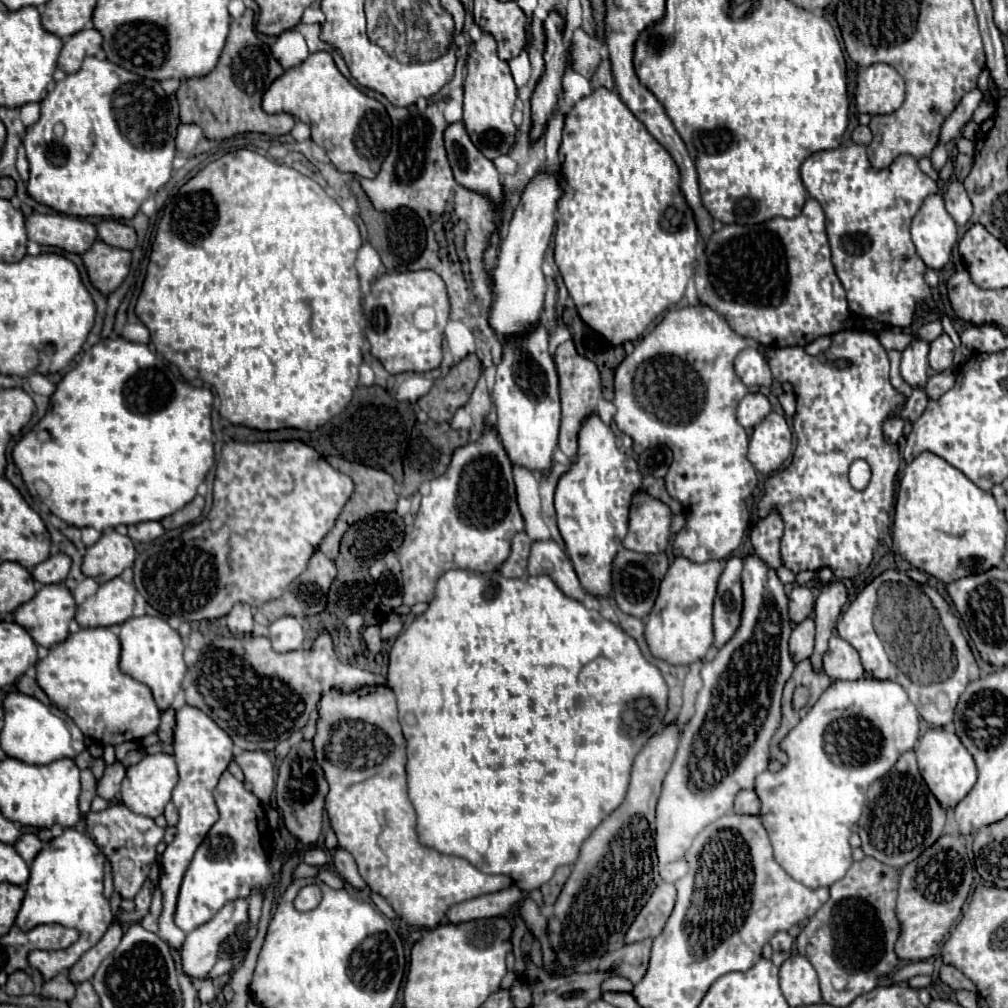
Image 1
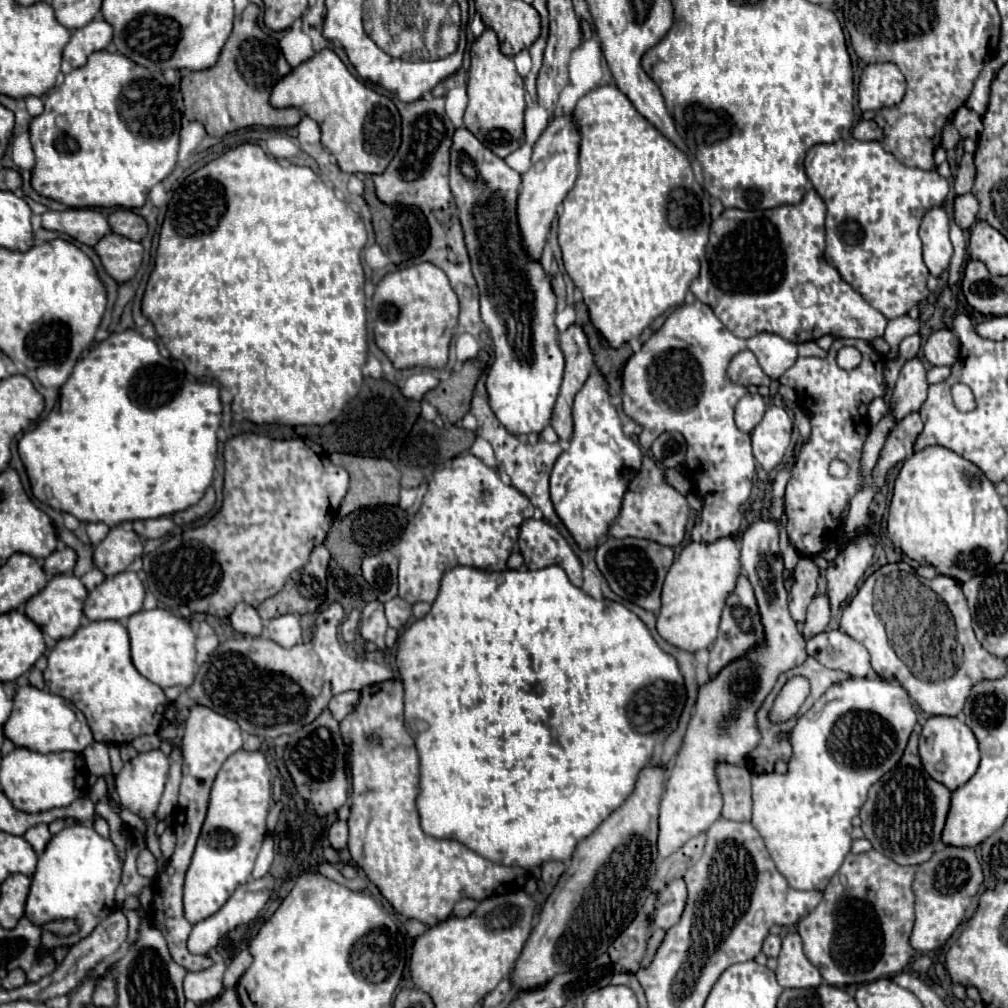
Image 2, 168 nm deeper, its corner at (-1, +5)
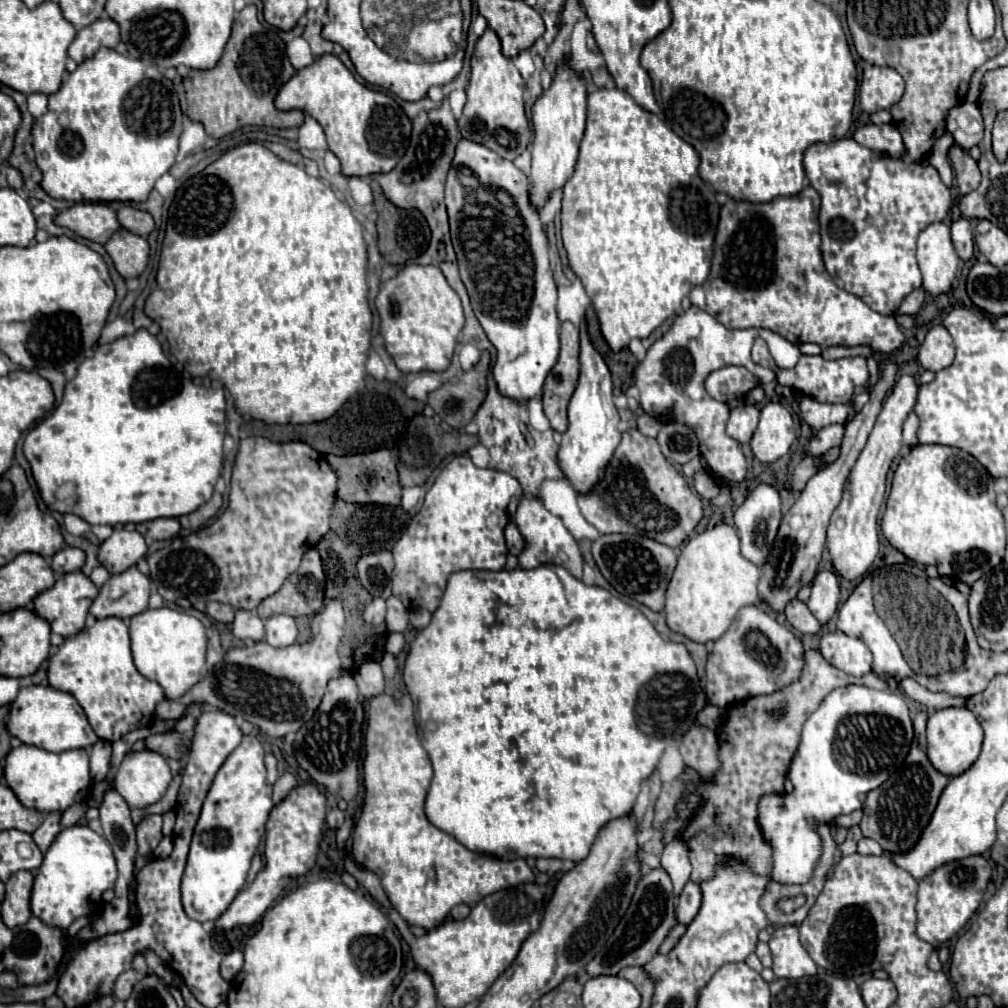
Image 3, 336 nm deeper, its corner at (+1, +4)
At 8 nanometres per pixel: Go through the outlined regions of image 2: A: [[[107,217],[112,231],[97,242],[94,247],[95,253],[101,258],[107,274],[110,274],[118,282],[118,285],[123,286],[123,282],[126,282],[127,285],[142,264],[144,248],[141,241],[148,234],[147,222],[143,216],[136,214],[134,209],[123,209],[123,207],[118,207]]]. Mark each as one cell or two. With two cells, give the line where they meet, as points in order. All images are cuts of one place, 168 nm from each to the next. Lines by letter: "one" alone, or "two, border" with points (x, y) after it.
A: two, border (112, 231), (126, 237), (140, 241)

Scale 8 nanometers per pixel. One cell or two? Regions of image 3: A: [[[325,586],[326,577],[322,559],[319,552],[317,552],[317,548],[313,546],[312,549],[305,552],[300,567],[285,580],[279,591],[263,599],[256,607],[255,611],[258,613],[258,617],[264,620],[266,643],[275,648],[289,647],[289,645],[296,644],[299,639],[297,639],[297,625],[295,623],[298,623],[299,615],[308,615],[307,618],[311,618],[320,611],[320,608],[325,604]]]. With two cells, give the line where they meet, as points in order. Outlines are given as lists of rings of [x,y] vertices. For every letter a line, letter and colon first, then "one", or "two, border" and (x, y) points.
A: two, border (298, 619), (288, 614), (277, 614), (269, 616), (264, 620)

